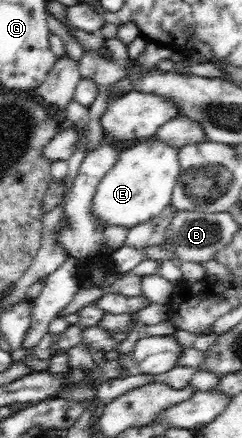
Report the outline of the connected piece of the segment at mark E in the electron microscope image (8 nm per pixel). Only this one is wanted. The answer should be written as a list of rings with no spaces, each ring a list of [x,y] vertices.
[[[158,136],[142,138],[122,151],[118,161],[100,181],[94,212],[108,224],[132,226],[144,223],[158,215],[168,204],[172,203],[173,190],[183,179],[180,167],[180,152]]]

